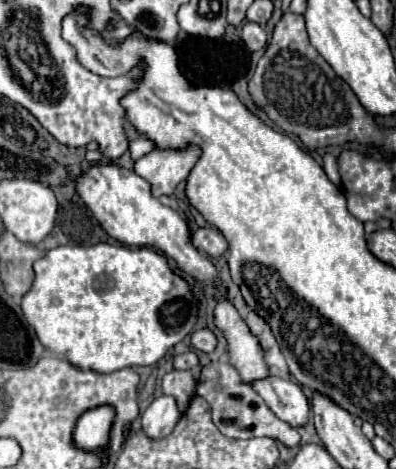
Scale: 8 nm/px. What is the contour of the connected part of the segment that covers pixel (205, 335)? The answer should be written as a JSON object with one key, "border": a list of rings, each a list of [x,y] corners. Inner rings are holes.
{"border":[[[201,329],[201,331],[195,331],[193,337],[191,337],[191,343],[199,349],[199,351],[205,351],[205,353],[211,353],[215,351],[217,347],[217,337],[211,329]]]}

